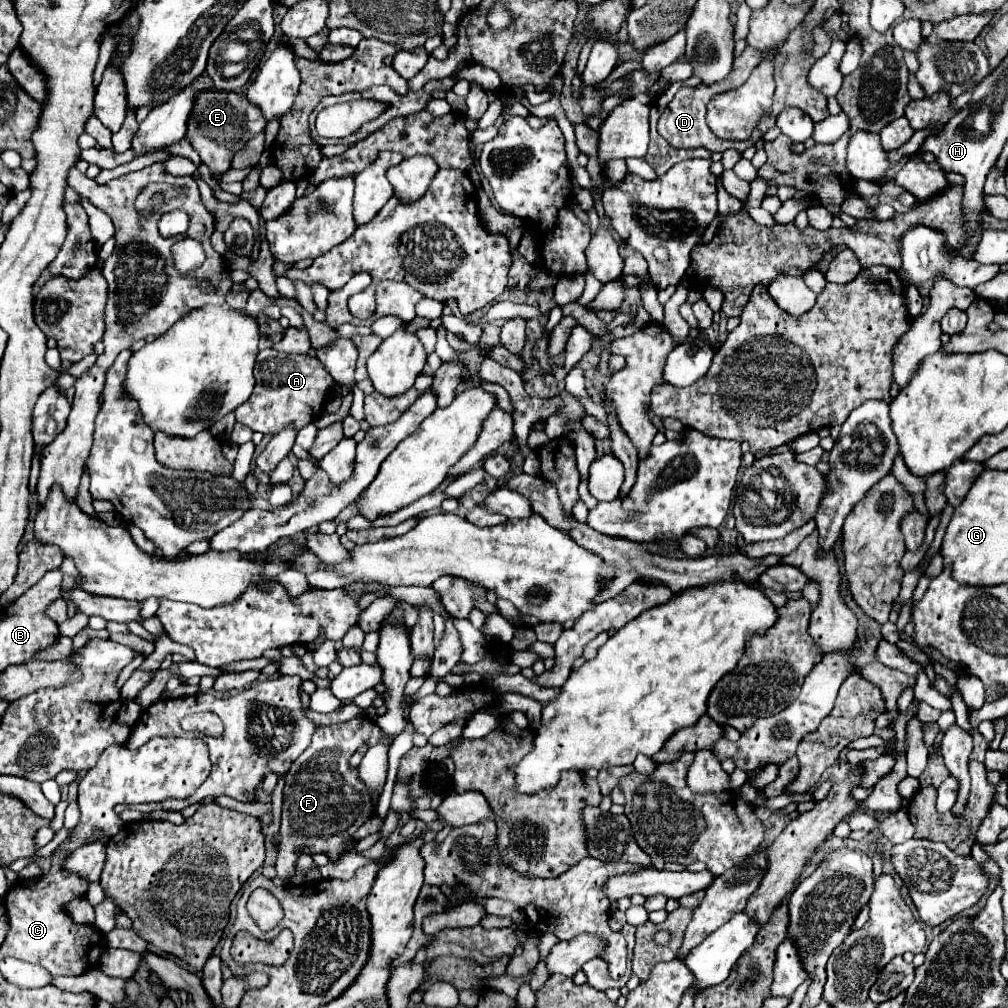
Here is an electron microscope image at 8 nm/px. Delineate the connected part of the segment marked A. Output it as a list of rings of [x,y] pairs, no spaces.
[[[265,348],[257,354],[255,380],[253,394],[235,410],[235,416],[237,422],[265,436],[273,436],[285,430],[285,426],[297,426],[297,430],[301,430],[315,422],[323,414],[325,402],[335,384],[331,374],[313,354],[285,354],[273,348]]]

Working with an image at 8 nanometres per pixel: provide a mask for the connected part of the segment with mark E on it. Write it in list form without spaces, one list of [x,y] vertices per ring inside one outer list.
[[[213,90],[197,98],[185,136],[191,140],[193,148],[199,152],[203,164],[211,170],[211,174],[223,176],[231,168],[231,156],[243,148],[251,136],[265,130],[265,124],[267,122],[261,114],[261,108],[253,106],[253,102],[249,102],[243,94]]]

